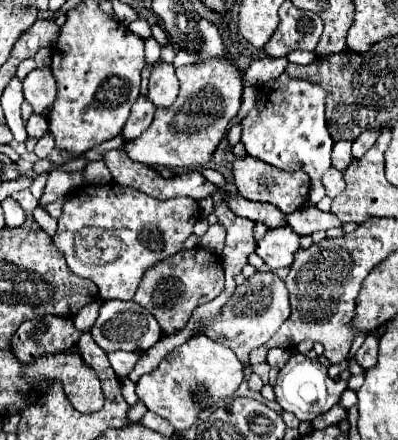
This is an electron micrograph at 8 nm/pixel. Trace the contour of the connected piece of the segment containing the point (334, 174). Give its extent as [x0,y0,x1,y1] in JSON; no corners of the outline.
[322,167,344,199]

